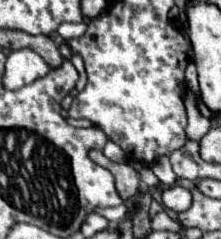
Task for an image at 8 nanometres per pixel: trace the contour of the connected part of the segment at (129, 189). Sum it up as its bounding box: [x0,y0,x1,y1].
[89,149,139,201]

